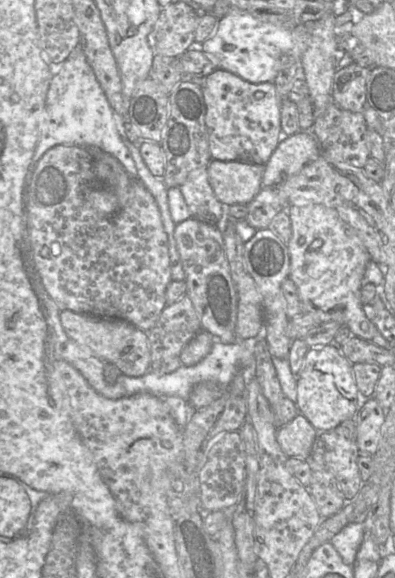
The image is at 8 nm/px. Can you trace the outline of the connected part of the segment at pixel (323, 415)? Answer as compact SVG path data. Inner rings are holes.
M333 344L308 349L296 382L297 408L318 432L333 429L343 421L354 418L368 399L361 399L352 363L343 355L340 347Z

